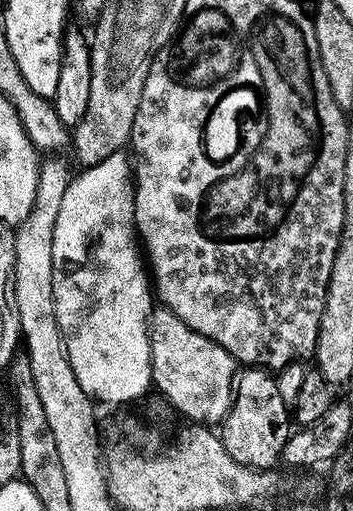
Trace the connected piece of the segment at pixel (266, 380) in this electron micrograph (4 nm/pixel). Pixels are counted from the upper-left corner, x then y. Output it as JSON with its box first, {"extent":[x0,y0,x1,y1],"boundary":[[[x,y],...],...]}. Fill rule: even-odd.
{"extent":[219,368,291,470],"boundary":[[[245,368],[235,383],[233,404],[219,426],[219,437],[227,456],[256,470],[278,465],[281,452],[291,433],[291,410],[279,394],[276,377],[264,368]]]}

